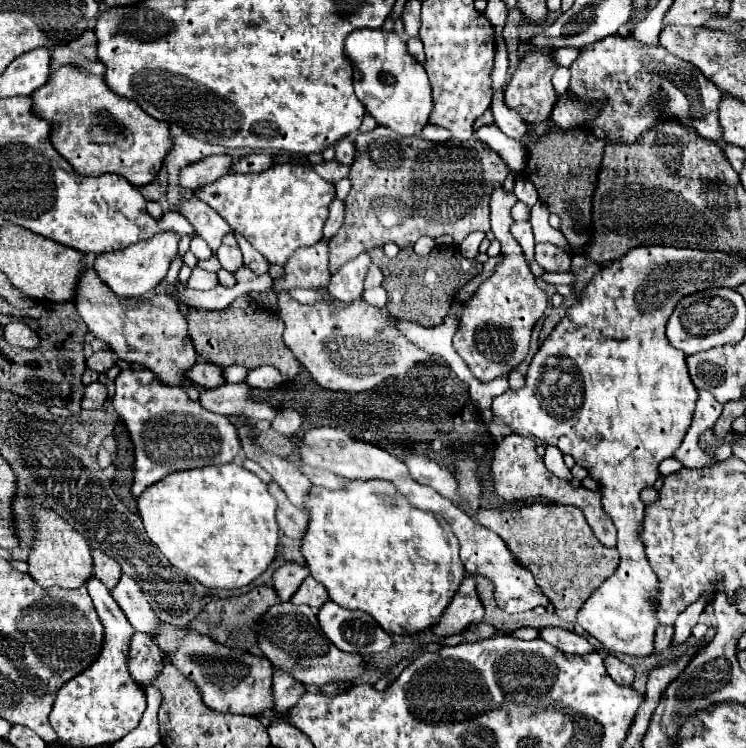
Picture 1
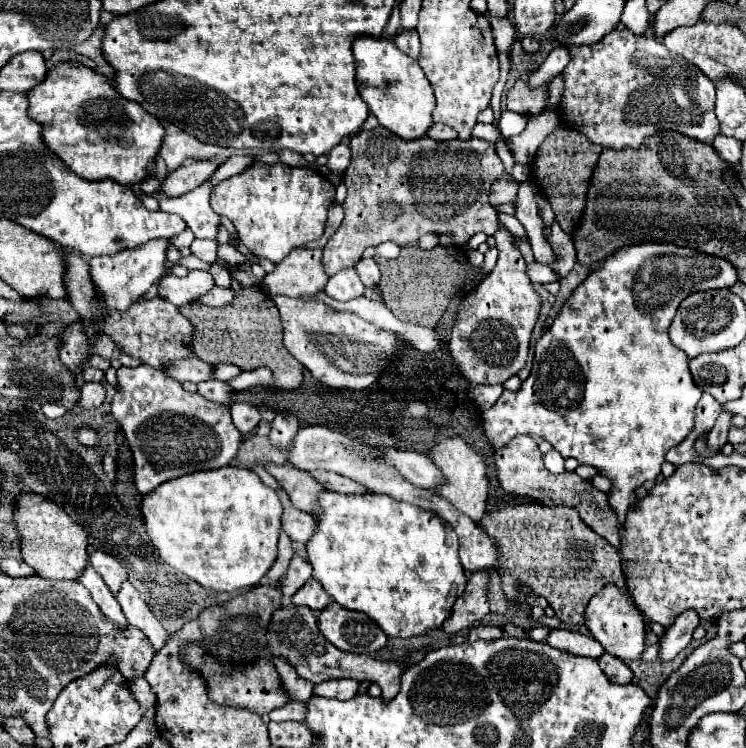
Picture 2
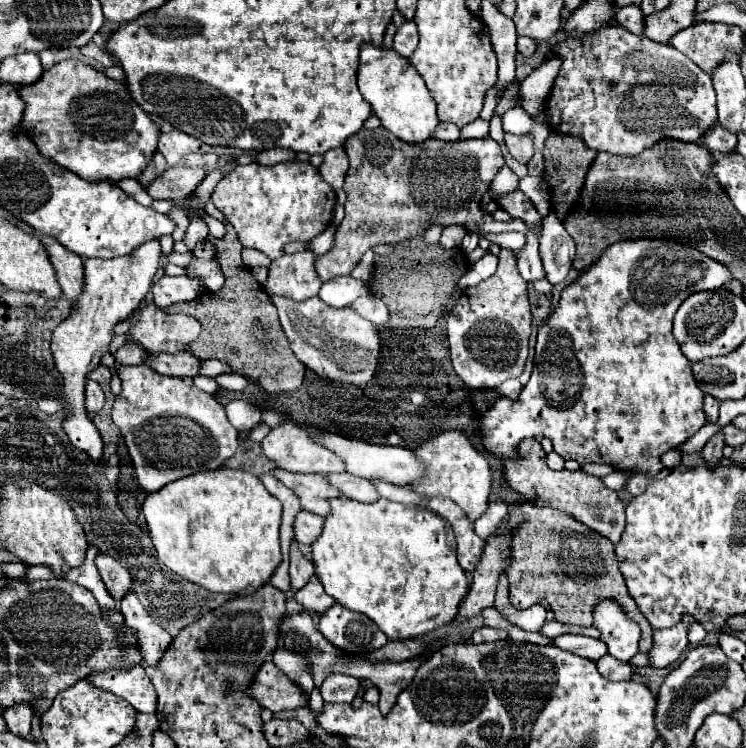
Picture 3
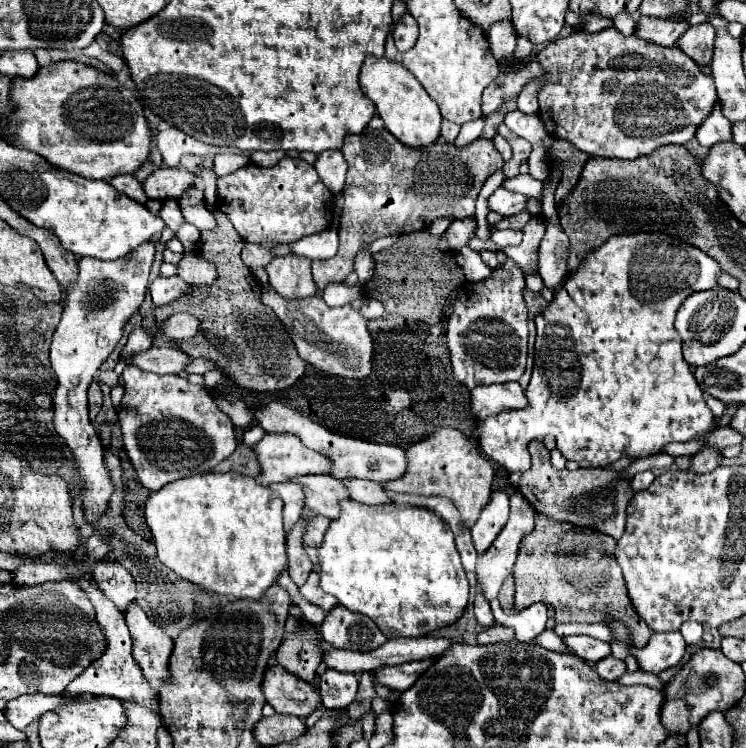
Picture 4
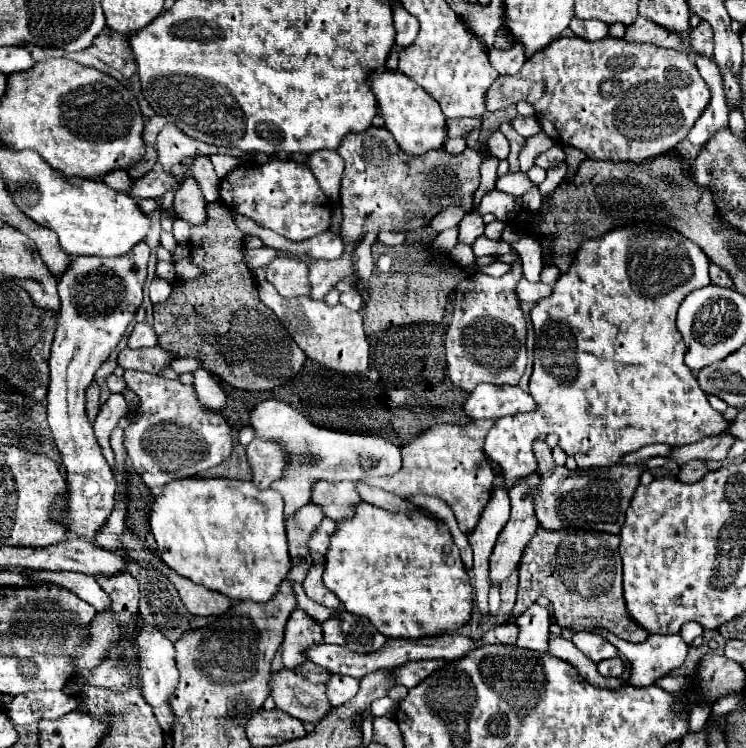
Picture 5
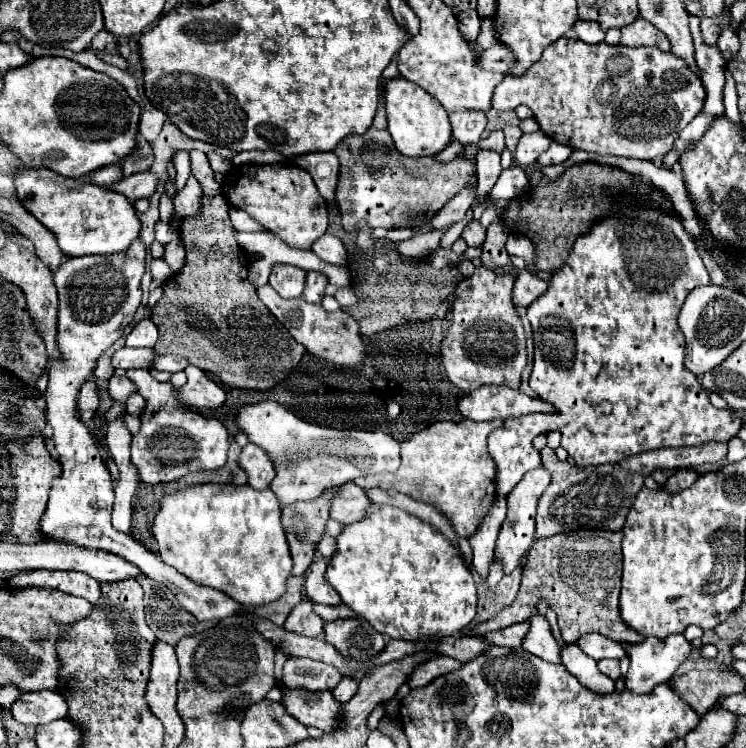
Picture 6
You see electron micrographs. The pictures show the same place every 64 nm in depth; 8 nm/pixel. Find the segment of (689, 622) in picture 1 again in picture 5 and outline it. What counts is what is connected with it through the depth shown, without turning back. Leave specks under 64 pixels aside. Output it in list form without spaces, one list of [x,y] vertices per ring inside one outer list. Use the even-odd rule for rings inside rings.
[[[600,630],[598,634],[608,638],[620,650],[620,654],[630,660],[632,672],[630,672],[628,684],[634,686],[634,688],[646,688],[646,686],[656,684],[656,680],[660,680],[666,674],[670,674],[670,670],[680,668],[684,664],[684,660],[686,660],[686,654],[688,654],[688,644],[682,640],[680,634],[650,634],[648,640],[640,642],[640,644],[632,644],[632,642],[620,640],[618,636],[608,634],[606,630]]]

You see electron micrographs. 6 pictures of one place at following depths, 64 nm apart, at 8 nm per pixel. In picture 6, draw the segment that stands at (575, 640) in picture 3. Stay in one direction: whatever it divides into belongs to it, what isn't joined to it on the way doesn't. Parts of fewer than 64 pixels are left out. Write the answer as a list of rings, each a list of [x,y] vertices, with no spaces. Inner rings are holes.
[[[588,634],[588,636],[582,636],[580,642],[578,642],[578,648],[588,654],[590,658],[594,660],[602,660],[602,658],[616,658],[616,660],[622,660],[626,658],[626,648],[624,644],[620,642],[614,642],[614,640],[608,640],[600,634]]]

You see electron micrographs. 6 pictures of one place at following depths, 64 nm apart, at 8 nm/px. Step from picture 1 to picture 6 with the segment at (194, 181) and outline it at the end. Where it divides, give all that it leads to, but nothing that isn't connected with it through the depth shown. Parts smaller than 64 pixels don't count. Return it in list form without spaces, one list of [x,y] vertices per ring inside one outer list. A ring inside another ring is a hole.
[[[140,172],[140,174],[132,174],[132,176],[124,176],[122,180],[118,180],[116,184],[110,184],[108,188],[114,192],[120,192],[122,196],[126,196],[128,200],[140,200],[140,198],[150,198],[152,192],[158,186],[158,176],[152,172]]]

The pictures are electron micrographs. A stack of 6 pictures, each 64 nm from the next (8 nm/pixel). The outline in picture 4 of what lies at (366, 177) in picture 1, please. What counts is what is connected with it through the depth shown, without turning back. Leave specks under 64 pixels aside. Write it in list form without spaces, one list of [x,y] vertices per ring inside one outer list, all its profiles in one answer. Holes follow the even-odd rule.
[[[366,128],[362,134],[346,136],[340,150],[348,162],[342,190],[344,208],[338,230],[340,248],[334,258],[312,262],[312,278],[318,286],[318,296],[322,296],[328,284],[342,282],[354,270],[354,256],[368,240],[376,240],[384,234],[408,232],[408,226],[420,222],[420,200],[428,198],[428,212],[436,216],[454,216],[456,220],[474,216],[474,202],[480,188],[486,178],[504,164],[492,140],[478,138],[466,148],[438,142],[414,150],[400,144],[386,128]],[[519,213],[515,216],[502,219],[500,222],[498,222],[498,228],[500,228],[500,230],[504,230],[504,228],[514,228],[514,230],[522,230],[522,228],[526,226],[530,219],[531,216],[528,213]]]

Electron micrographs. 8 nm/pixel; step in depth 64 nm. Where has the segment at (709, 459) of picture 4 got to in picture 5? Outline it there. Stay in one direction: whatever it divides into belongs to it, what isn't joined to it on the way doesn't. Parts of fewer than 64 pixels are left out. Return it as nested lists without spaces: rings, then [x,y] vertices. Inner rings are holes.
[[[694,460],[694,462],[682,464],[682,466],[680,466],[680,472],[676,474],[676,478],[678,478],[680,482],[692,484],[692,482],[700,480],[706,472],[708,472],[708,470],[706,470],[706,462],[704,462],[704,460]]]

